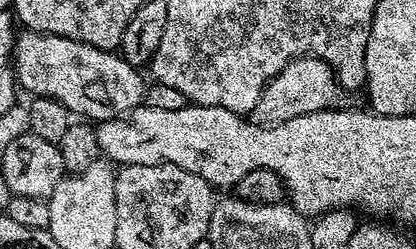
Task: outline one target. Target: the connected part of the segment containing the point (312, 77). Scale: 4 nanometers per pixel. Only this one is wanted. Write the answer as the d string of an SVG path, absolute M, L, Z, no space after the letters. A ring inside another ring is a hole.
M313 55L295 57L286 64L284 71L280 71L270 80L266 90L262 92L262 98L258 100L256 113L266 123L287 121L296 119L296 115L308 115L312 111L345 106L346 97L347 90L343 89L334 69L326 61Z

